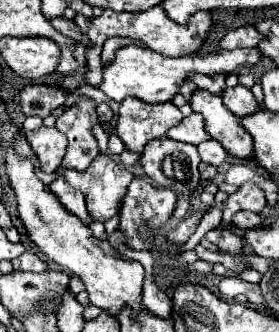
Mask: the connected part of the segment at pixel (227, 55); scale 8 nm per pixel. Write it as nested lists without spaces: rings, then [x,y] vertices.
[[[129,45],[117,51],[117,57],[111,65],[103,67],[103,83],[101,91],[113,99],[115,103],[121,103],[125,97],[137,97],[145,103],[165,103],[171,101],[179,93],[179,85],[189,77],[189,73],[203,73],[203,75],[229,75],[235,73],[239,67],[253,67],[263,61],[259,49],[221,49],[213,55],[193,55],[193,57],[175,57],[167,59],[159,53],[151,53],[145,47]]]

